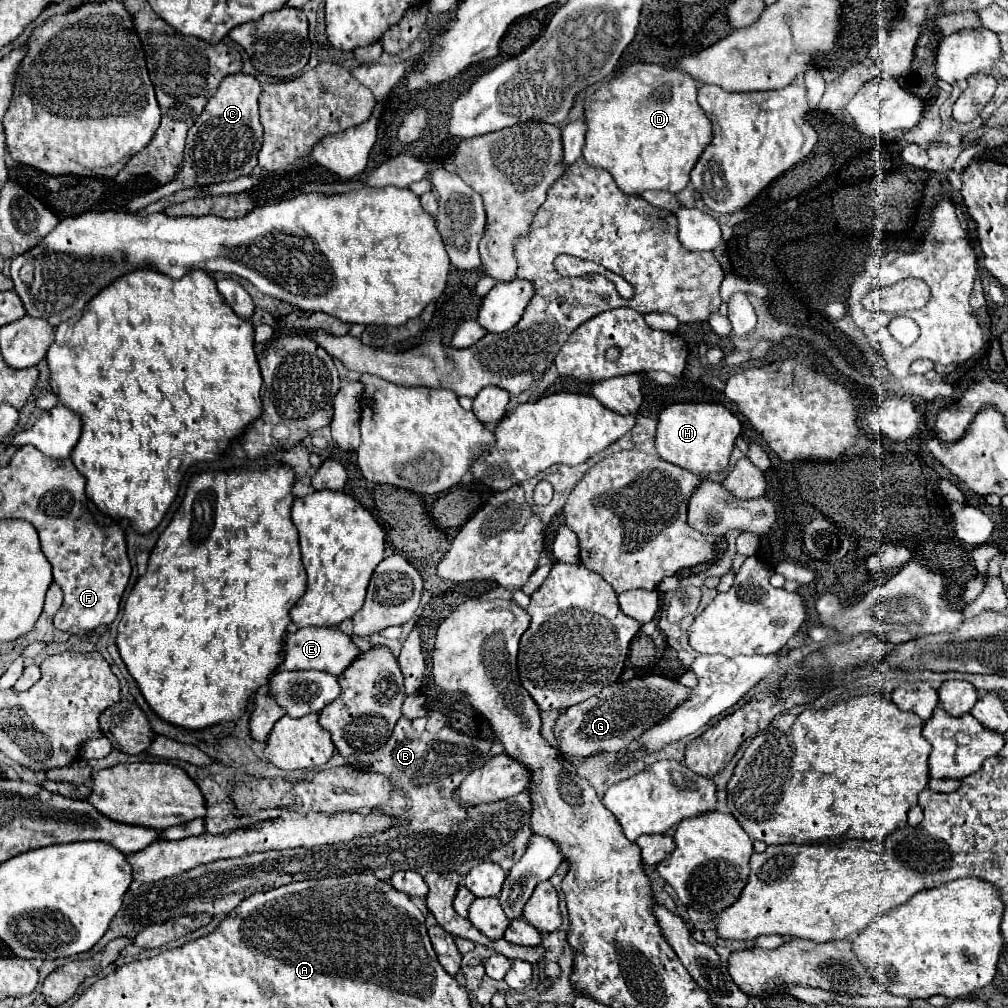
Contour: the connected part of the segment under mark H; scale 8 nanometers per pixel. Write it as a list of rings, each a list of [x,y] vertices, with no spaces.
[[[675,403],[667,406],[659,416],[655,448],[665,462],[691,470],[701,478],[713,478],[727,470],[729,456],[739,432],[739,420],[721,404]]]

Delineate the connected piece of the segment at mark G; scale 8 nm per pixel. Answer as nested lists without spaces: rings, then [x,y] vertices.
[[[657,674],[611,684],[603,688],[601,694],[567,708],[557,718],[553,734],[557,740],[557,750],[561,754],[561,760],[565,762],[565,758],[583,758],[587,754],[597,754],[597,752],[625,750],[631,742],[639,740],[645,730],[659,724],[667,714],[671,714],[675,706],[681,706],[689,696],[691,688],[679,684],[673,678]]]

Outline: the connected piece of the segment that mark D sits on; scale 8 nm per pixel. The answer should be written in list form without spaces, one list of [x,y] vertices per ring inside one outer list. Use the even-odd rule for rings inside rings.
[[[633,62],[621,74],[611,78],[593,94],[583,100],[583,116],[587,124],[583,158],[595,168],[607,170],[619,190],[625,194],[639,196],[645,190],[667,190],[677,194],[689,182],[689,172],[695,166],[697,158],[711,140],[711,122],[705,118],[703,110],[697,104],[697,82],[675,68],[663,68],[659,64]],[[657,174],[655,180],[645,178]]]

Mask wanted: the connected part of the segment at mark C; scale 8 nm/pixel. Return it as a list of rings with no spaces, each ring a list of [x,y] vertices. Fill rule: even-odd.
[[[231,74],[223,78],[219,90],[209,98],[203,114],[187,132],[185,156],[177,166],[173,180],[151,192],[133,198],[127,202],[127,210],[135,212],[151,202],[171,196],[173,192],[193,186],[207,186],[219,182],[231,182],[239,176],[247,176],[257,166],[257,152],[261,150],[263,142],[263,128],[259,122],[257,98],[261,94],[261,86],[255,76],[249,74]],[[225,152],[235,152],[235,156],[225,156]]]

